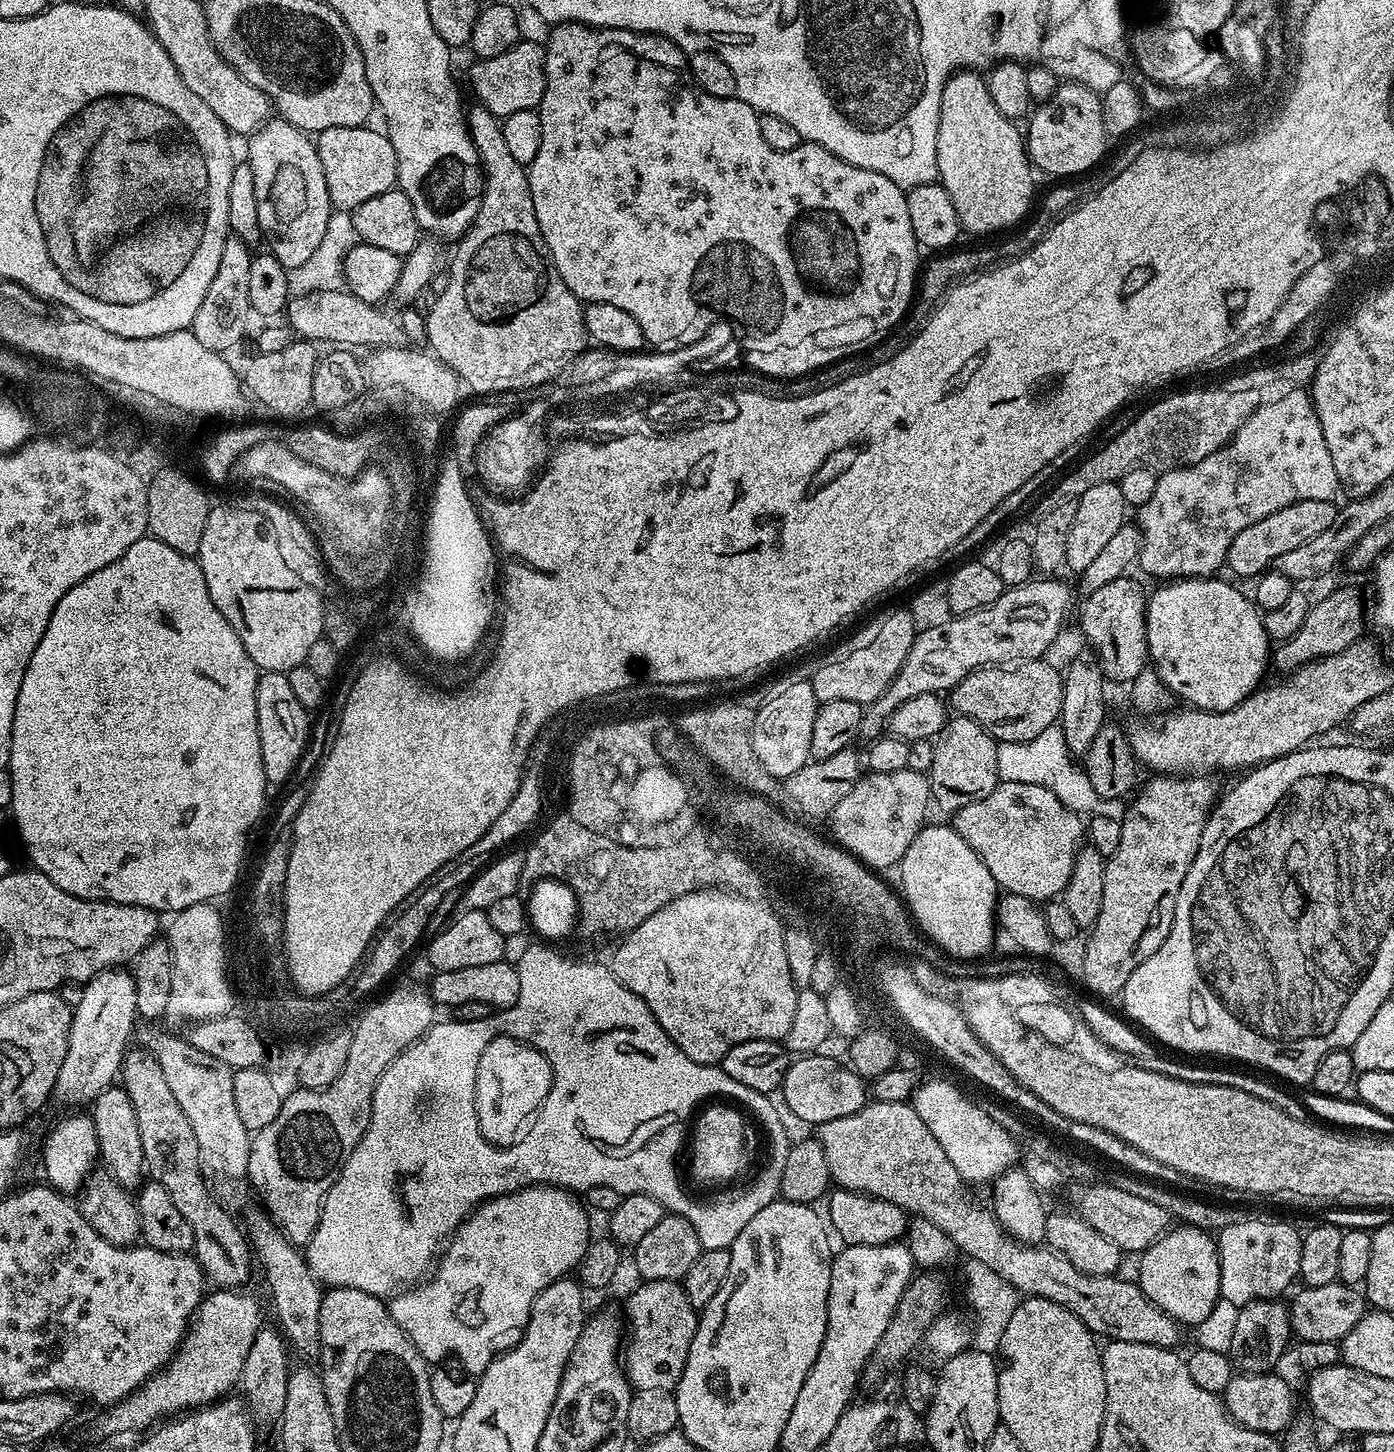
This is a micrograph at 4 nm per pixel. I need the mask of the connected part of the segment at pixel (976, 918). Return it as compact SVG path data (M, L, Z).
M929 823L911 842L905 856L898 863L898 888L916 928L932 944L934 942L942 951L949 952L949 957L973 961L987 957L993 951L992 939L995 938L996 932L998 936L998 885L990 870L986 870L982 858L978 858L978 854L970 850L968 843L957 834L955 828L944 824Z

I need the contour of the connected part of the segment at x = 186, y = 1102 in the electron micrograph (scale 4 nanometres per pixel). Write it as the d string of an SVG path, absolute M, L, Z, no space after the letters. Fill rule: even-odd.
M137 1016L132 1027L132 1040L139 1047L154 1052L162 1074L198 1141L199 1166L204 1180L224 1207L236 1210L244 1200L245 1190L248 1190L251 1135L239 1121L238 1110L234 1107L233 1069L198 1050L191 1041L164 1033L161 1026L159 1021Z

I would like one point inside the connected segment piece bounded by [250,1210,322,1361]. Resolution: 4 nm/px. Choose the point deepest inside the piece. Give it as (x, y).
(296, 1293)

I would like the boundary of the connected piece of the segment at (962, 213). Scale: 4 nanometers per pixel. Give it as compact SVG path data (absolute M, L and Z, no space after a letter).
M979 71L953 73L944 87L940 103L936 170L939 183L943 184L946 194L950 194L954 201L961 229L967 235L969 232L972 236L988 236L991 232L1004 232L1012 227L1015 229L1033 211L1031 208L1034 208L1037 199L1036 180L1032 177L1034 165L1028 155L1025 137L1021 129L1019 132L1016 128L1019 127L1006 118L998 106L994 106L987 79Z

